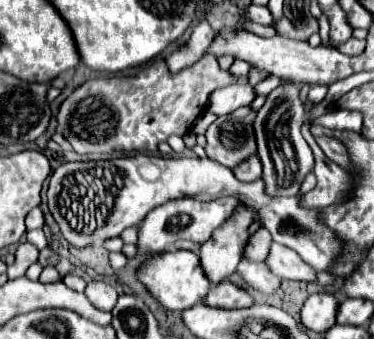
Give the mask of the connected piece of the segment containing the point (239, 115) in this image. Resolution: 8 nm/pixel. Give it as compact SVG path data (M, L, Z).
M252 106L238 108L226 116L218 116L206 132L208 158L234 168L248 156L256 154L254 120L256 110Z

